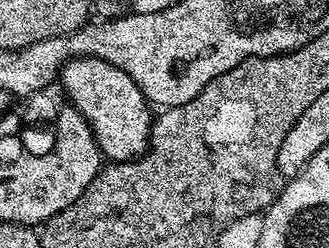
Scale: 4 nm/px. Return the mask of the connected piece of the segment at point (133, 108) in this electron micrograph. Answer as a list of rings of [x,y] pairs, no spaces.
[[[76,59],[76,65],[84,65],[80,69],[80,79],[76,77],[76,81],[72,81],[68,69],[61,69],[60,89],[68,89],[68,92],[80,89],[80,103],[72,106],[88,121],[103,156],[110,163],[120,163],[145,155],[150,145],[152,107],[146,102],[144,93],[140,93],[136,81],[132,81],[124,69],[108,65],[108,61]]]

